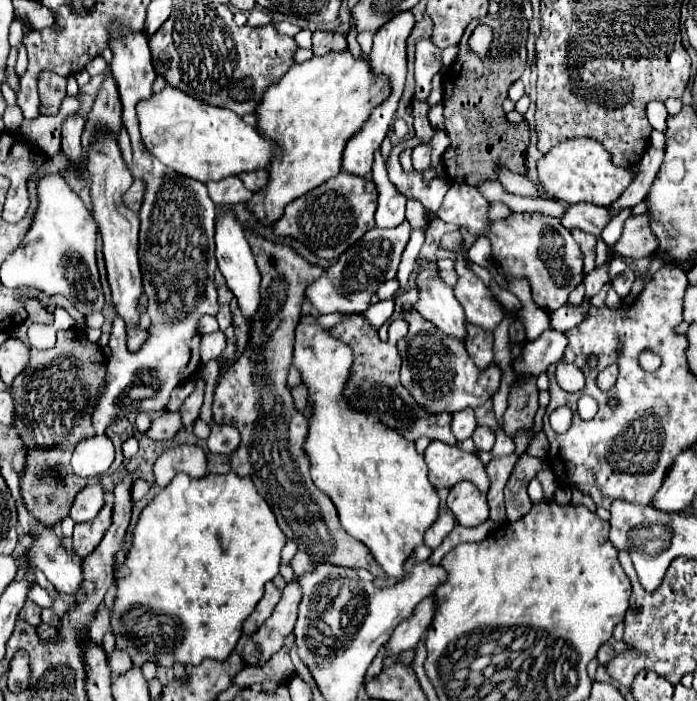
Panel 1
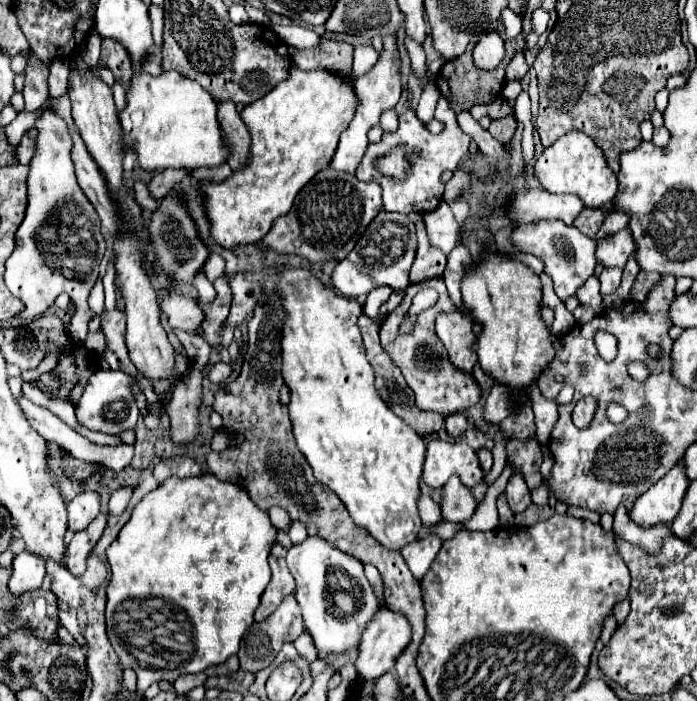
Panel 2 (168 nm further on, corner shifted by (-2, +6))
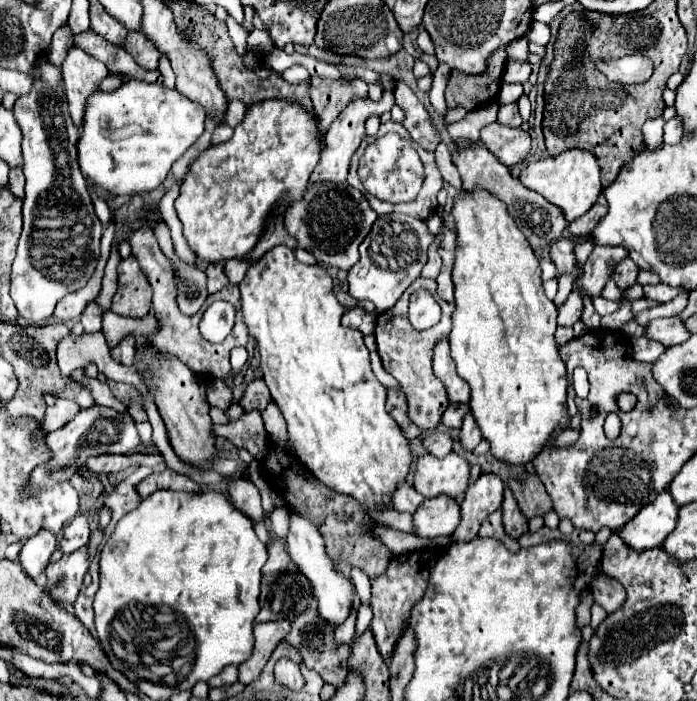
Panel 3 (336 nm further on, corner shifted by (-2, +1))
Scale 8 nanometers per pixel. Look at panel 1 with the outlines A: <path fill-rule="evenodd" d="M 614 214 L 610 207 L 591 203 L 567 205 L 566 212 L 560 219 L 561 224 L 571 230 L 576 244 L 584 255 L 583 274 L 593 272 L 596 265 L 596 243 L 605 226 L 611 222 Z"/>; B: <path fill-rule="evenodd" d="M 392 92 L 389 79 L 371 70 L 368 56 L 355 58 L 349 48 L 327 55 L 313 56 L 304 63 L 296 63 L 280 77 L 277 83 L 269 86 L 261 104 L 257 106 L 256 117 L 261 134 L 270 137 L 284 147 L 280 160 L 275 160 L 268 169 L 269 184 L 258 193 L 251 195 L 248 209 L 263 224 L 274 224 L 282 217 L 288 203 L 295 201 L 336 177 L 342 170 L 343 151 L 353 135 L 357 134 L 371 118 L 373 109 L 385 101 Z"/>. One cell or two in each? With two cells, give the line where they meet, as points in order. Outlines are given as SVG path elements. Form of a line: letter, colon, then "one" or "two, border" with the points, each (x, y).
A: two, border (570, 229), (580, 228), (596, 238)
B: one

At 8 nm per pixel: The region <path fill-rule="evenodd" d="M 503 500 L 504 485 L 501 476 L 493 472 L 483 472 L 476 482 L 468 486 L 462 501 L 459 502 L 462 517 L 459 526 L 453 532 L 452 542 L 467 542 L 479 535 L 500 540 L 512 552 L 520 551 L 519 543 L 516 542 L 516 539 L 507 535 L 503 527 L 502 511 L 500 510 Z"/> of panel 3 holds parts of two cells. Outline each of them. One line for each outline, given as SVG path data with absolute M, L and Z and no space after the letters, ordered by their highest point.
M483 472L469 485L460 501L461 520L452 535L452 542L467 542L478 536L481 524L500 510L504 500L504 485L499 474Z
M501 510L496 511L494 514L485 519L485 521L481 524L478 535L481 537L491 537L500 540L503 544L505 544L505 546L507 546L507 548L510 548L512 552L520 551L519 543L516 542L516 539L507 535L507 532L503 527Z

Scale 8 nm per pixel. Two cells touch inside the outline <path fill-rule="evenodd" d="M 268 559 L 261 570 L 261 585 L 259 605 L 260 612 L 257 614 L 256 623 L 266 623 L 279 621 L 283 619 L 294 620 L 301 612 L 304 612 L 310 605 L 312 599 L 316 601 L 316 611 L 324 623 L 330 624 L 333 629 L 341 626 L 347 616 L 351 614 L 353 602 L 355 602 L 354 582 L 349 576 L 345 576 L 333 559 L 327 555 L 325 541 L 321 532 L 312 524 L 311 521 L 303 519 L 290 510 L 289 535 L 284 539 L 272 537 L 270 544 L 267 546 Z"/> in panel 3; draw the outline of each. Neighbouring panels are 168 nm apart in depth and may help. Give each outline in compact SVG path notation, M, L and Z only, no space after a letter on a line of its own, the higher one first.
M290 510L289 535L284 538L287 555L292 563L296 564L299 572L307 577L312 588L312 597L316 601L316 611L324 623L330 624L333 629L341 626L347 616L351 614L353 602L355 602L354 582L349 576L345 576L333 559L327 555L325 541L321 532L311 521L303 519Z
M272 537L267 546L268 559L261 570L261 585L259 605L260 612L257 614L256 623L266 623L283 619L294 620L301 612L304 612L310 605L312 588L302 572L299 572L296 564L292 563L287 555L284 539Z

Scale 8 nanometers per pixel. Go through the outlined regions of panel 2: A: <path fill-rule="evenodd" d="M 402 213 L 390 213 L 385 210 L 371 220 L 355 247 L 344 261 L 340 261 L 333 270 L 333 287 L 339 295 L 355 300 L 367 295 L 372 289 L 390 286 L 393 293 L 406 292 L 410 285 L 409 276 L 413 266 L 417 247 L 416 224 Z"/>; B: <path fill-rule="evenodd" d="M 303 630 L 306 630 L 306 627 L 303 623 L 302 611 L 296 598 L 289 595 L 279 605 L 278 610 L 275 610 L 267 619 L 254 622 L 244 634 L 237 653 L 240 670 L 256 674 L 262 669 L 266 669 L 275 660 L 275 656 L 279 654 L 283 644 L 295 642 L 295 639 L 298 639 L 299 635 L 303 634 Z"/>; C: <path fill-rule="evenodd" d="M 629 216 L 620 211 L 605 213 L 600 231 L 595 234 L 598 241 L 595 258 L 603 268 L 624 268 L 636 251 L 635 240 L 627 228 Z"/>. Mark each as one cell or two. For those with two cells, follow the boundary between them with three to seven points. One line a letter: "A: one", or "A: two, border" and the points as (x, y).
A: one
B: one
C: two, border (626, 228), (620, 228), (598, 242)

